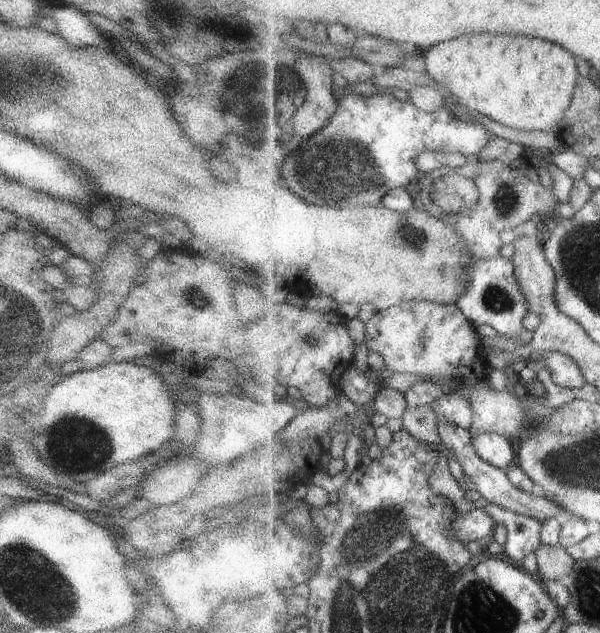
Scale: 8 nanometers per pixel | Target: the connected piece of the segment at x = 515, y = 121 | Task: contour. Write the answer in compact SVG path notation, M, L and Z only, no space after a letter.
M466 34L466 36L460 36L460 38L456 38L456 40L452 40L452 42L444 42L444 44L440 44L440 46L434 46L430 52L428 52L428 56L426 56L426 66L427 70L440 82L440 84L444 84L444 86L448 86L450 90L445 90L449 93L449 95L458 100L462 107L466 106L466 108L471 109L479 118L490 118L490 120L494 120L499 122L504 126L509 126L515 129L520 130L528 130L528 132L534 132L534 130L538 130L538 132L542 132L542 130L546 131L554 131L554 126L564 118L564 114L566 114L566 110L572 106L572 100L574 100L574 92L576 92L576 86L578 86L578 80L580 80L580 68L578 68L578 60L576 60L576 56L570 52L570 50L566 50L564 46L558 46L558 44L554 44L554 42L546 42L546 40L540 40L540 38L528 38L528 36L500 36L500 34Z

